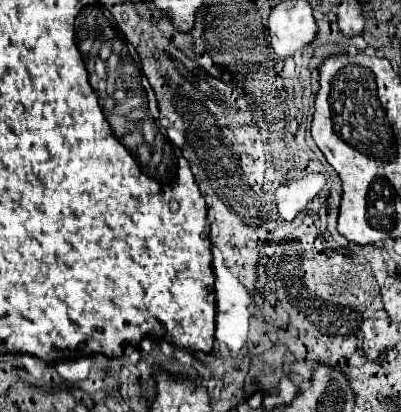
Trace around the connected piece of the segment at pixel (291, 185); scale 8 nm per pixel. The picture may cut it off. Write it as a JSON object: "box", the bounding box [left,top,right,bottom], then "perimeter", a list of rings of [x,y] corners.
{"box":[276,174,326,220],"perimeter":[[[306,174],[300,180],[290,180],[288,184],[276,190],[278,214],[284,220],[294,220],[300,212],[304,212],[306,204],[312,202],[326,186],[326,178],[322,174]]]}

